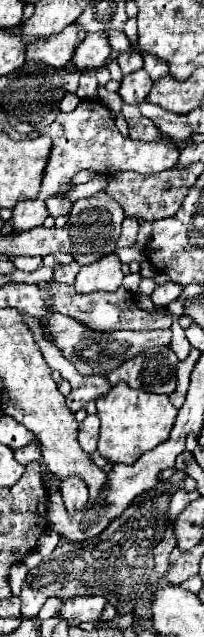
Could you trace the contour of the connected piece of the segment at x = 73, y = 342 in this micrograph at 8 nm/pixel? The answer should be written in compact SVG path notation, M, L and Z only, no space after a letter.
M50 314L50 334L54 334L54 344L68 358L82 376L98 374L106 376L110 370L118 368L122 362L138 356L140 352L154 348L154 346L168 346L172 332L170 330L156 330L156 332L128 332L128 330L114 330L114 332L90 332L80 322L66 318L66 314Z

